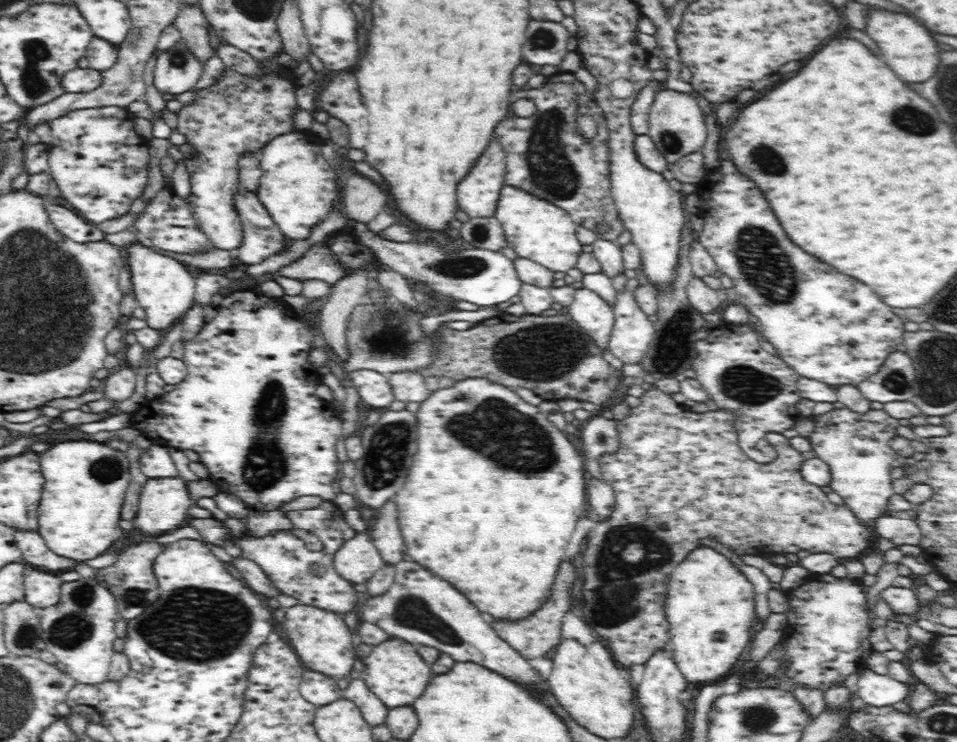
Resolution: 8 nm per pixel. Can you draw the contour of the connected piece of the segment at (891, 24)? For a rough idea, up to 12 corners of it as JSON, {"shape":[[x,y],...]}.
{"shape":[[876,12],[866,28],[906,82],[926,82],[938,46],[916,18]]}

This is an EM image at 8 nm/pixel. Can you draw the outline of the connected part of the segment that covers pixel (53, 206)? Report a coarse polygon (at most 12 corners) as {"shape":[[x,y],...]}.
{"shape":[[47,200],[45,211],[66,238],[86,244],[105,239],[69,207]]}

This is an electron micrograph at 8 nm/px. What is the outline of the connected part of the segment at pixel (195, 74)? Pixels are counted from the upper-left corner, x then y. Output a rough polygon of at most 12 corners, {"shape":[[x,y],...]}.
{"shape":[[184,41],[160,54],[153,72],[156,90],[192,91],[202,63]]}

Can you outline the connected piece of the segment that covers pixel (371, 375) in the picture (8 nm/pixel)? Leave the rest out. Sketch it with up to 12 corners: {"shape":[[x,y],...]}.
{"shape":[[348,373],[360,399],[379,410],[395,402],[384,374]]}

